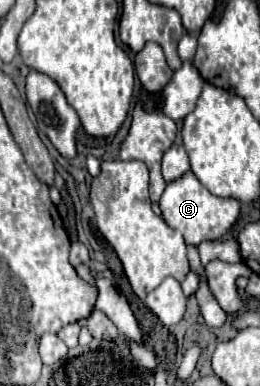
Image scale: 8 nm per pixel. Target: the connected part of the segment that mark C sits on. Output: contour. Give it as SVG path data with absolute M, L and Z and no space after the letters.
M191 171L185 173L181 179L167 183L159 205L161 205L165 223L171 229L179 231L187 245L195 245L195 247L203 241L215 241L219 237L225 237L235 225L241 211L241 205L237 199L221 199L211 195Z

